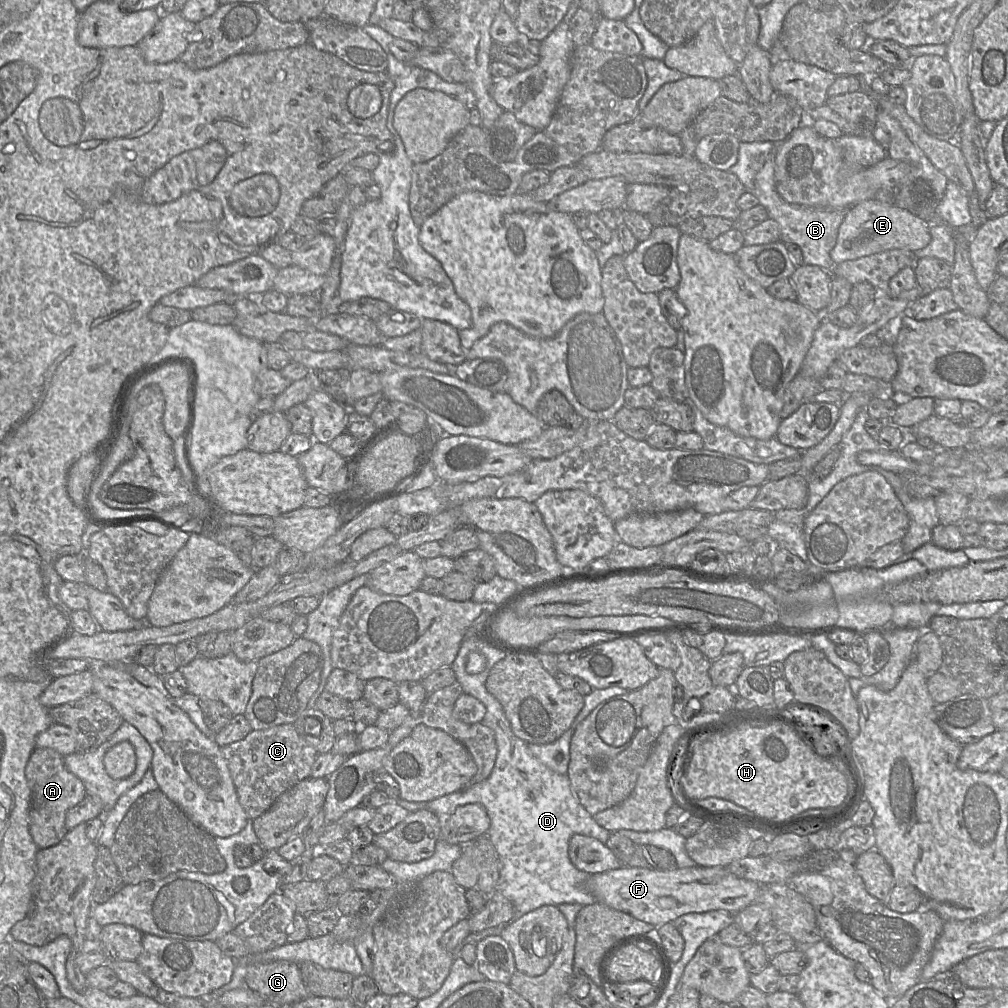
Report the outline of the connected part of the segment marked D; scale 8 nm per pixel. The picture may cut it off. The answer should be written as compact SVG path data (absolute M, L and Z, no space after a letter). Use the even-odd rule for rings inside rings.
M475 627L470 628L465 635L451 667L462 692L472 695L486 707L481 722L492 729L495 735L495 765L486 779L463 791L429 802L411 802L402 798L394 801L409 812L424 809L439 818L451 816L457 807L466 804L477 803L485 808L490 819L487 837L500 860L500 877L496 891L501 892L514 908L514 915L509 923L544 905L592 904L596 900L584 888L584 884L593 874L581 871L572 864L568 855L569 841L573 835L582 834L606 844L611 832L600 826L581 805L568 774L557 773L545 766L531 754L529 744L513 733L502 705L485 686L490 669L505 654L475 637L474 629Z

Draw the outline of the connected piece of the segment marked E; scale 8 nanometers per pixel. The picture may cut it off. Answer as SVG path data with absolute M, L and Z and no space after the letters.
M873 198L862 201L847 210L830 257L835 264L839 264L892 249L915 252L926 247L930 241L931 235L927 221L894 204L883 204Z

